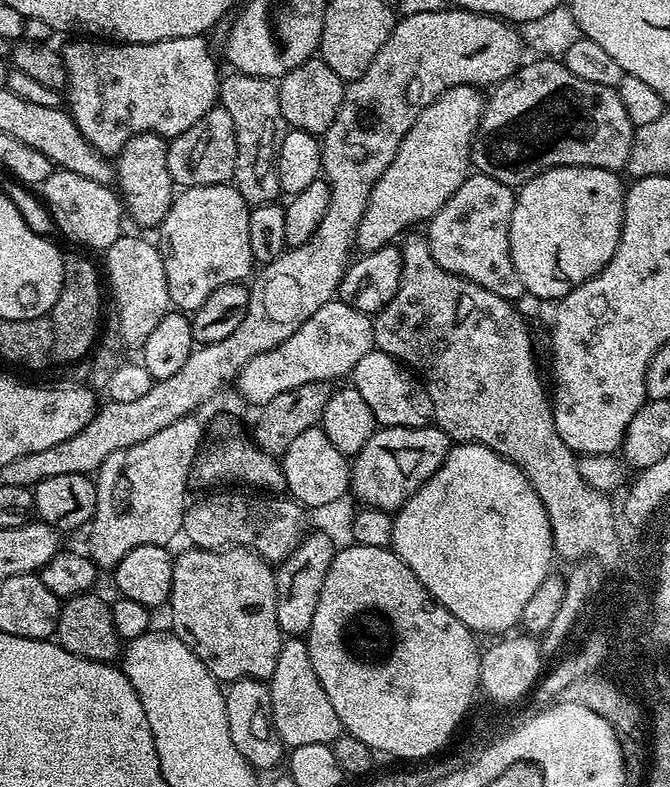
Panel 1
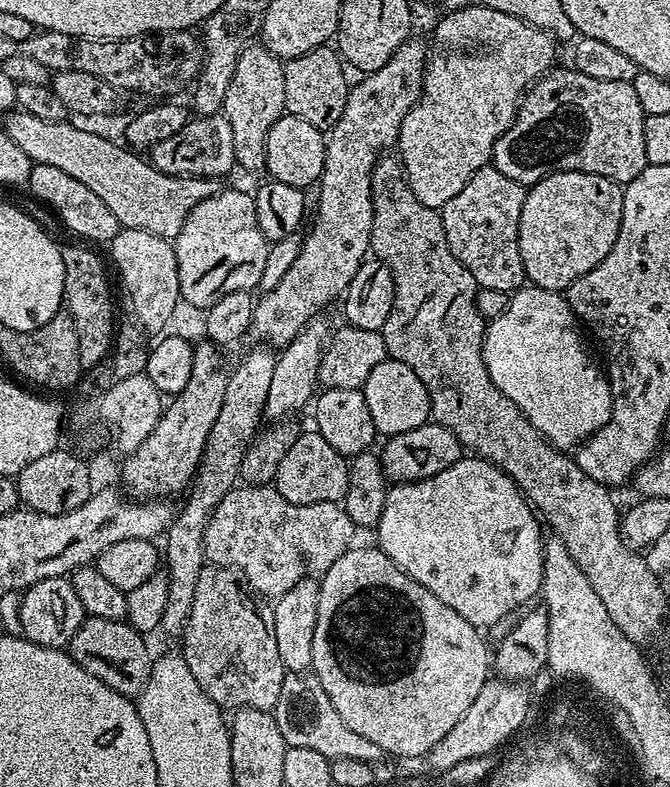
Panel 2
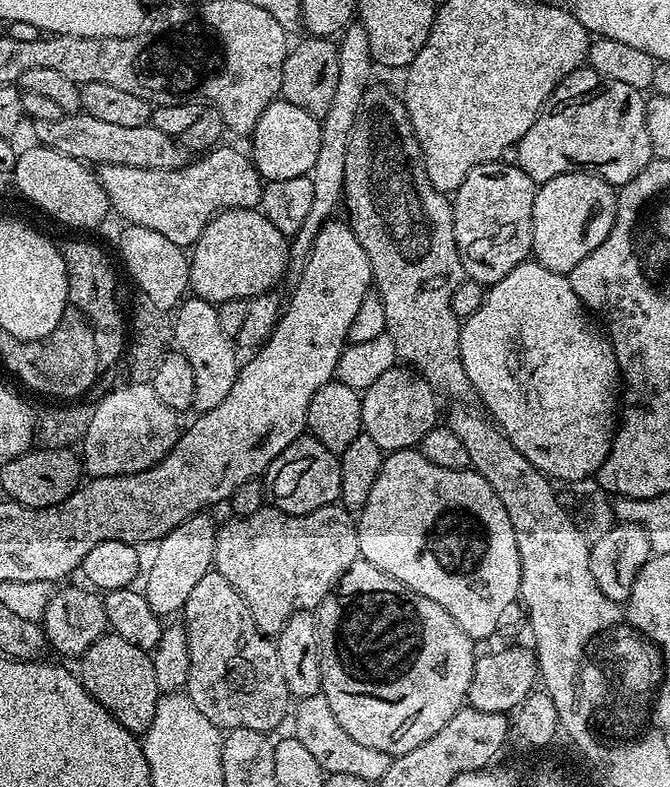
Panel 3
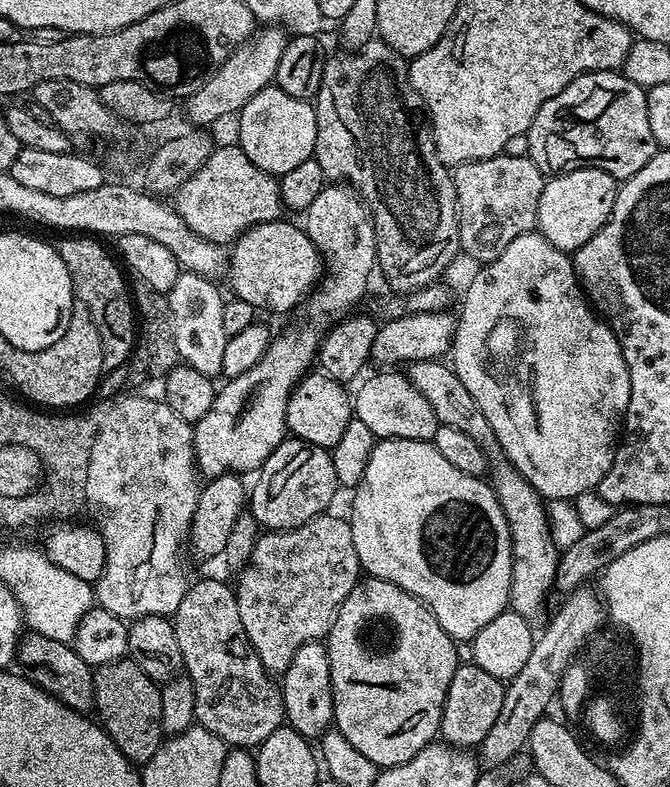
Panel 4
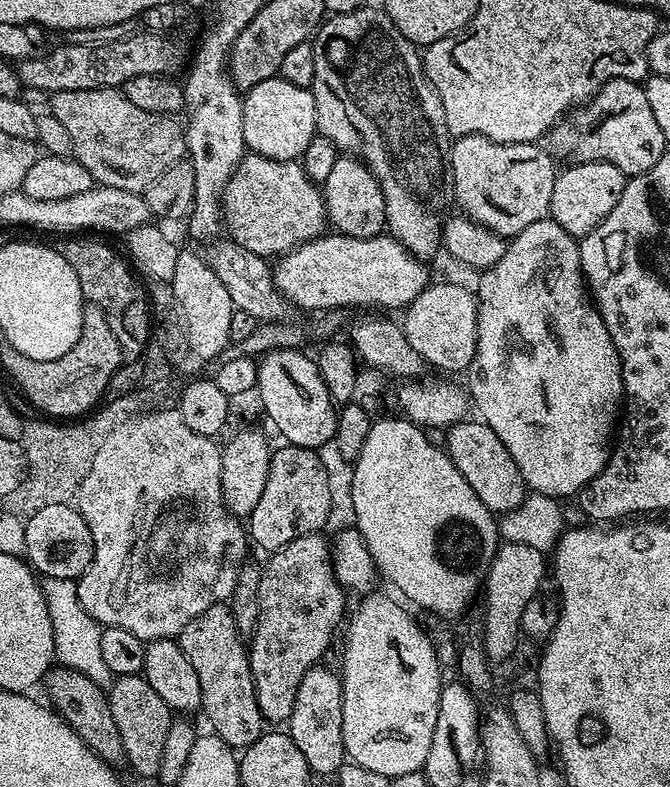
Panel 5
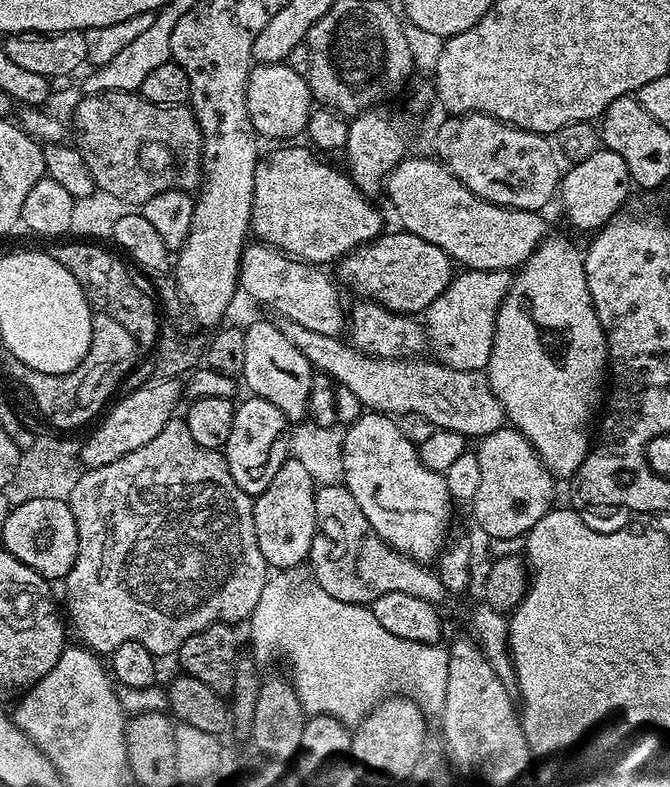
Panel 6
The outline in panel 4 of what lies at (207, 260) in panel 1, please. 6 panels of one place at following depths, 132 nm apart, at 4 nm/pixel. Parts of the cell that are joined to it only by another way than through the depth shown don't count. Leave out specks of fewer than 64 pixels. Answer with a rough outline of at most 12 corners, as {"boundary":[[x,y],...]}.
{"boundary":[[281,218],[230,248],[231,295],[288,312],[316,287],[320,252]]}

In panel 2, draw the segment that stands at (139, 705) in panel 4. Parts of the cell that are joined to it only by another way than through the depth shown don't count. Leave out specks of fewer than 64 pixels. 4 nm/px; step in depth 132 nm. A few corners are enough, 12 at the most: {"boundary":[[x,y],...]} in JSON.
{"boundary":[[88,616],[66,651],[136,698],[154,652],[123,620]]}

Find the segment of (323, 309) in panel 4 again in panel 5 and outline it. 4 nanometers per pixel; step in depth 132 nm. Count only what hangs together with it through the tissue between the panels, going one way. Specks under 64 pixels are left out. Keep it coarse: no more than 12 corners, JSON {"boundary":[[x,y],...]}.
{"boundary":[[337,155],[322,185],[341,236],[386,228],[382,186],[363,160]]}

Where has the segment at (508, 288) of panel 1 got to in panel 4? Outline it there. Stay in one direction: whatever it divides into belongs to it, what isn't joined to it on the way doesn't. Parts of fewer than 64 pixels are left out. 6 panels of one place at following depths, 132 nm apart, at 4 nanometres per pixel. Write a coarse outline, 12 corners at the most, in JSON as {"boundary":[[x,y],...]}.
{"boundary":[[527,155],[457,164],[460,246],[481,262],[536,228]]}

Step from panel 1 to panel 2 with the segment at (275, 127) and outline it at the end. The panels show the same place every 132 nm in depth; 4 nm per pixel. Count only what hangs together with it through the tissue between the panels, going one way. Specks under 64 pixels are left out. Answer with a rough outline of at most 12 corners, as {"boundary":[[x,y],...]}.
{"boundary":[[249,43],[222,111],[241,169],[264,168],[285,115],[284,64]]}

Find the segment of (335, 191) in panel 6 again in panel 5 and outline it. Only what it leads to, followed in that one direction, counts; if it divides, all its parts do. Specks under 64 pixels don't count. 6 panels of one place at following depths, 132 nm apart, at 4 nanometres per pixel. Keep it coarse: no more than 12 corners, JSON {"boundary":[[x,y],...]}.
{"boundary":[[248,152],[220,196],[238,246],[279,258],[325,235],[303,163]]}

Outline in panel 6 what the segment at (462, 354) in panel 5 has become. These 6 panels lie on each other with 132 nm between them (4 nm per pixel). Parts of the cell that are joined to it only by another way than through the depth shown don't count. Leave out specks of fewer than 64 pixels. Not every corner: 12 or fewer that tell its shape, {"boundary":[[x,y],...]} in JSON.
{"boundary":[[453,275],[423,313],[435,359],[487,369],[512,276]]}

